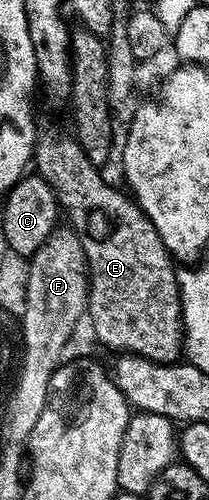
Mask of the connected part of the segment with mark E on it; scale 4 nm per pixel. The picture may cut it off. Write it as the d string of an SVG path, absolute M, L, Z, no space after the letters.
M41 122L37 128L37 142L33 145L32 165L35 167L36 173L50 185L57 196L57 203L63 211L64 217L69 217L68 225L76 231L81 239L82 248L85 250L85 259L88 262L88 309L87 322L93 325L93 334L105 346L117 350L121 354L138 354L140 358L146 358L152 362L162 364L172 364L182 357L183 354L183 327L181 324L181 290L177 286L178 271L173 270L175 267L174 259L171 257L169 250L163 244L163 240L159 236L159 232L155 232L155 224L151 224L151 220L142 212L140 206L124 189L116 190L107 179L101 175L102 171L95 165L91 164L91 160L87 160L87 152L83 152L83 148L77 142L76 137L69 136L65 138L65 134L53 122Z

